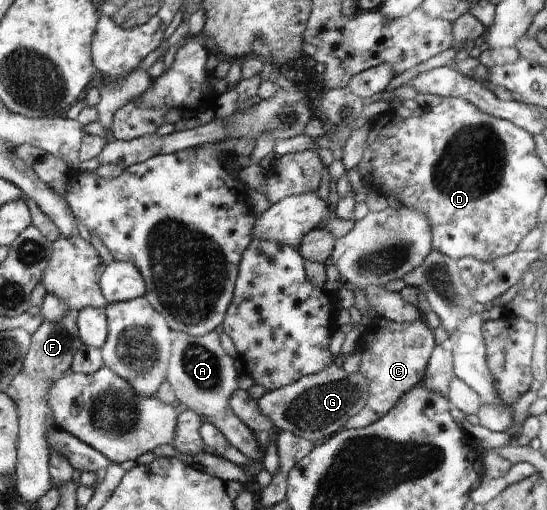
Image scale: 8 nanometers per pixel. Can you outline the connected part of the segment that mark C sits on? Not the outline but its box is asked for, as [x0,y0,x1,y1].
[346,314,436,429]

